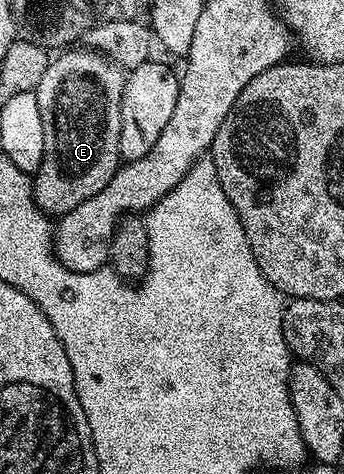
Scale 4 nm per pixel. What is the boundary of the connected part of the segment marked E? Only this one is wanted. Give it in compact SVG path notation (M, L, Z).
M70 48L59 56L51 57L48 64L48 72L44 72L44 80L40 80L37 88L38 103L40 104L40 117L44 120L44 160L40 160L40 168L32 175L34 183L34 204L38 206L42 213L47 216L61 216L72 212L72 208L76 208L76 204L84 204L84 200L88 200L91 196L96 196L96 192L100 192L100 188L104 188L104 184L108 184L108 180L112 180L112 176L117 172L120 165L120 104L124 96L124 84L126 83L126 74L121 66L117 66L111 58L104 54L99 54L97 50L89 48L81 48L82 50L74 50L78 48Z

